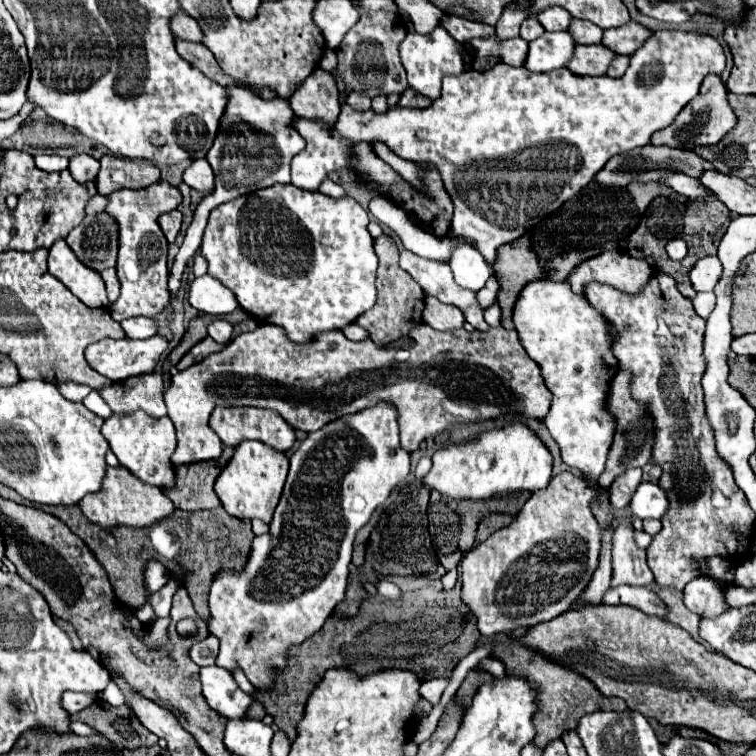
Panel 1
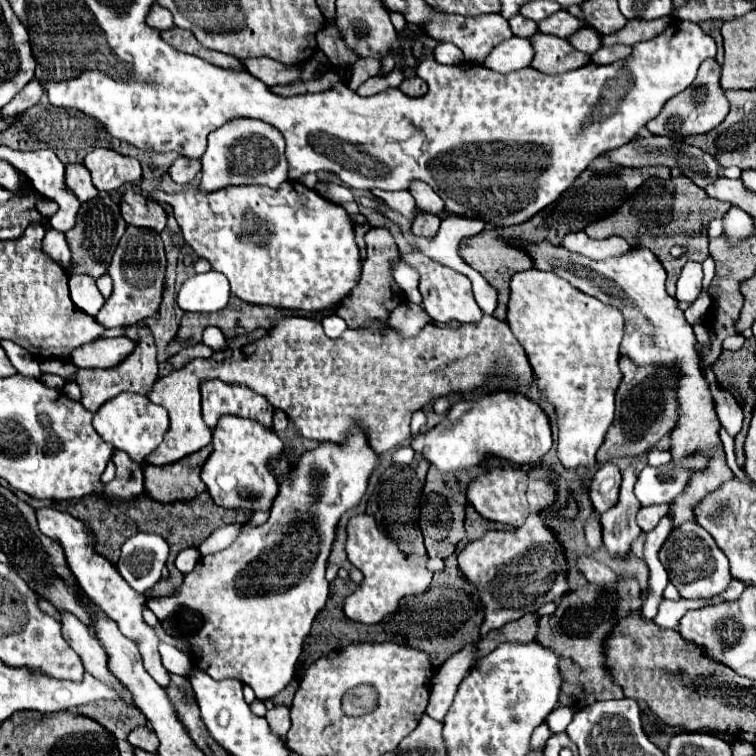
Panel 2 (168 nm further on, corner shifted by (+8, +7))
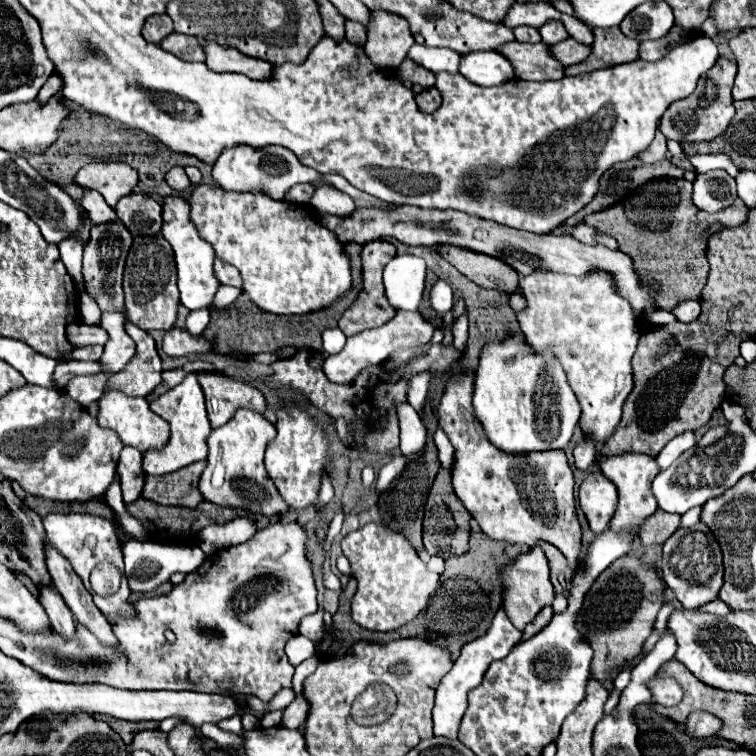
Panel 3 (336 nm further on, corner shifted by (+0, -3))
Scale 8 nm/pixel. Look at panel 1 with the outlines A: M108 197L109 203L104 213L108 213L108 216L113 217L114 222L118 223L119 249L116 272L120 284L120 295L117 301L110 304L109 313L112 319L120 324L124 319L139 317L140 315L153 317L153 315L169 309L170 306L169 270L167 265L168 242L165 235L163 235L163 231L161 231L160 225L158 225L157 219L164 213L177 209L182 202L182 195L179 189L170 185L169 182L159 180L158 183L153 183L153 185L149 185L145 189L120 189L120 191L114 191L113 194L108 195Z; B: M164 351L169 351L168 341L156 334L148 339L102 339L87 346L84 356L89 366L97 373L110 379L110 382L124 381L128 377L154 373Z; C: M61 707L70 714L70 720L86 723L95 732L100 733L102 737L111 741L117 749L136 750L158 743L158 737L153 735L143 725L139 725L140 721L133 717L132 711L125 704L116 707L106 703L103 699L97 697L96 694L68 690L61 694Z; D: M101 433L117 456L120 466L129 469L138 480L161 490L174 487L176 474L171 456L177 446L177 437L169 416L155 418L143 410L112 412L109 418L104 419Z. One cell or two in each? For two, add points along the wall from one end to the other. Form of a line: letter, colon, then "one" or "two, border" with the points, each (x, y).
A: one
B: one
C: two, border (97, 697), (88, 706), (78, 712), (74, 712), (70, 716)
D: one

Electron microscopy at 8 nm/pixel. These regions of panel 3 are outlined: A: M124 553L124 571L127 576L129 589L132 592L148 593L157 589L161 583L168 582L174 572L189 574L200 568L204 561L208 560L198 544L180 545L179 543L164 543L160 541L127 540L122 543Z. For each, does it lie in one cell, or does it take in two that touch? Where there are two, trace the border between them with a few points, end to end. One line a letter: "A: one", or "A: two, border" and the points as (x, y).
A: one

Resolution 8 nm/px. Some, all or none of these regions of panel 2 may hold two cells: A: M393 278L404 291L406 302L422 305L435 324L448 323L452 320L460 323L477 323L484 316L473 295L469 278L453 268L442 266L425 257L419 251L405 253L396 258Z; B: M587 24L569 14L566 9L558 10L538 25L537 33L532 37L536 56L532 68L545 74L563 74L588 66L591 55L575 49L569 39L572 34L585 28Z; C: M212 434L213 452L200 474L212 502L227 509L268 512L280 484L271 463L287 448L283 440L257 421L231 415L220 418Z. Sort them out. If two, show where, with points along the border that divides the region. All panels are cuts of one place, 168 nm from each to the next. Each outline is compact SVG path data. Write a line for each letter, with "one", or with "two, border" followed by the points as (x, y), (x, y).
A: two, border (401, 256), (402, 260), (418, 274), (417, 286), (421, 294), (422, 304)
B: two, border (537, 31), (552, 34), (567, 39)
C: one

